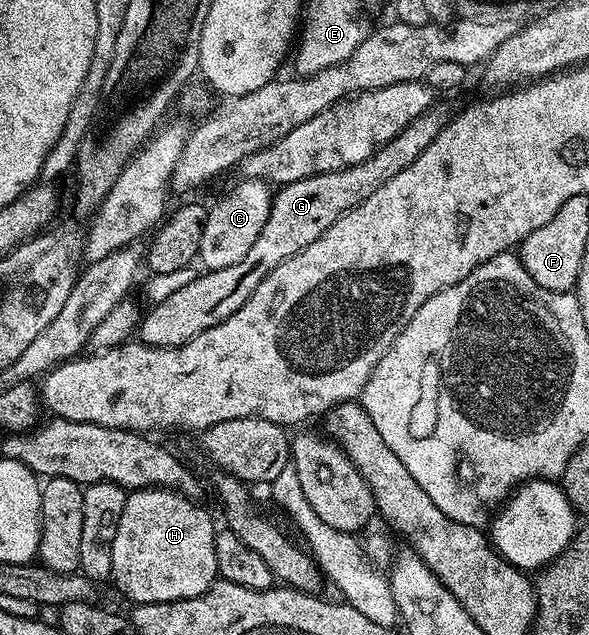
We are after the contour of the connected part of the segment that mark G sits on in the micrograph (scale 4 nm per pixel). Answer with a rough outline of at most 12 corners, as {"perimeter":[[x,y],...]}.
{"perimeter":[[435,103],[364,162],[281,185],[234,266],[141,315],[139,343],[177,348],[226,322],[275,266],[433,144]]}

